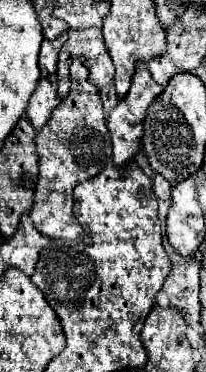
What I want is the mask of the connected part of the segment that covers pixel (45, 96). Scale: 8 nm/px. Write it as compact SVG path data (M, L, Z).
M45 77L39 81L29 107L27 107L27 119L35 129L41 129L49 117L53 115L53 109L59 105L59 97L57 97L57 85L55 85L55 77Z

